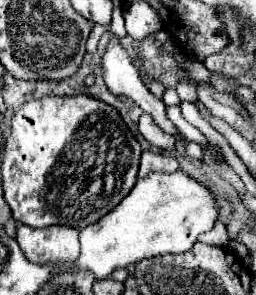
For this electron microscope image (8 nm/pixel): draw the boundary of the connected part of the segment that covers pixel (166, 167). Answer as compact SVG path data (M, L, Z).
M144 151L140 157L138 177L146 177L148 173L174 173L174 171L178 171L178 161L174 155Z

